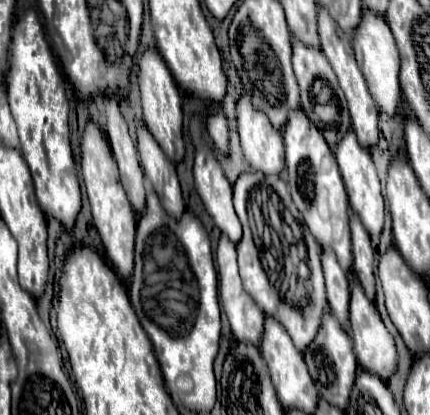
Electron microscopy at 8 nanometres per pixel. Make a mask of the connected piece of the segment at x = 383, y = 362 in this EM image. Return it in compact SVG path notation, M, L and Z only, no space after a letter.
M351 277L351 309L349 309L349 331L351 337L355 341L355 357L359 361L359 365L363 369L369 369L373 373L377 373L381 379L389 379L395 373L397 367L397 349L395 349L395 341L393 335L387 331L383 319L379 317L379 311L375 309L373 301L367 299L361 283L357 281L357 277Z

